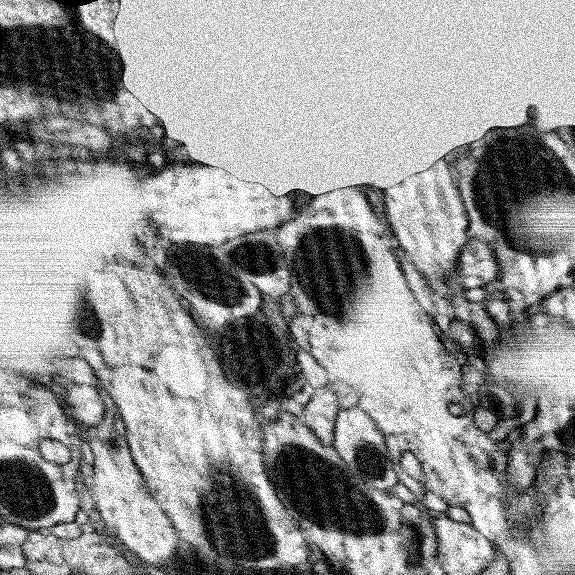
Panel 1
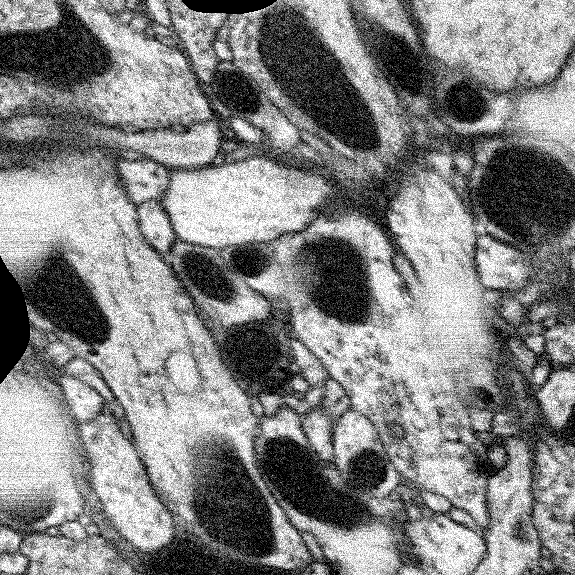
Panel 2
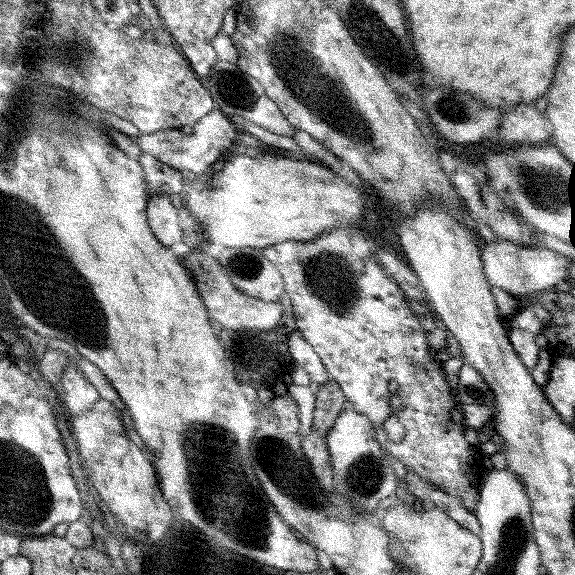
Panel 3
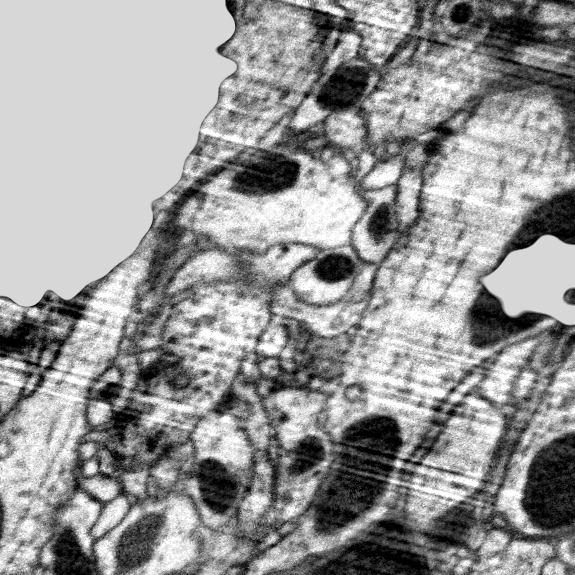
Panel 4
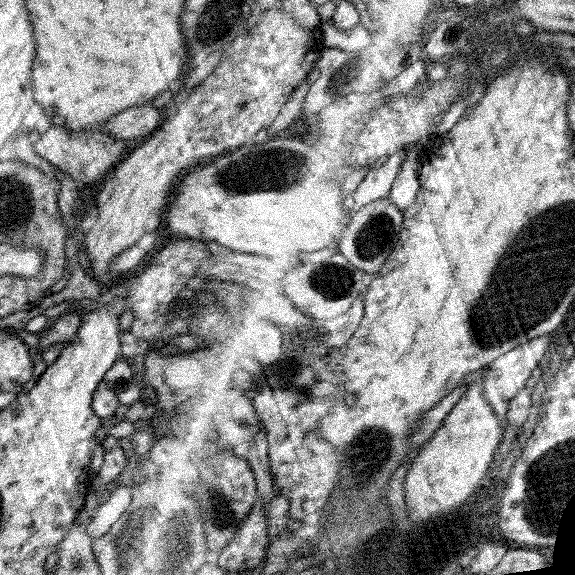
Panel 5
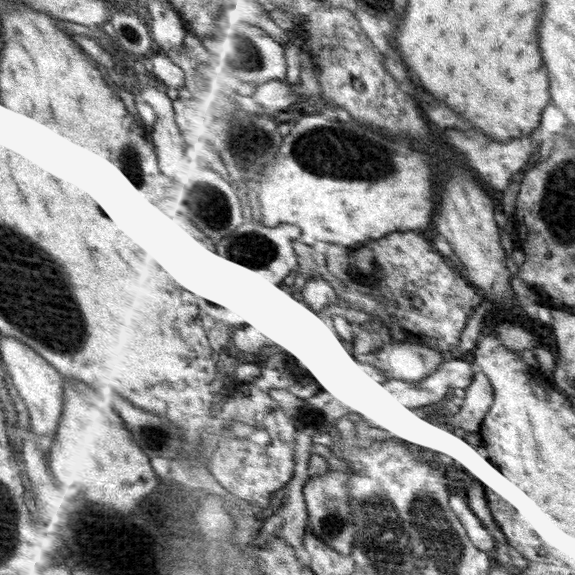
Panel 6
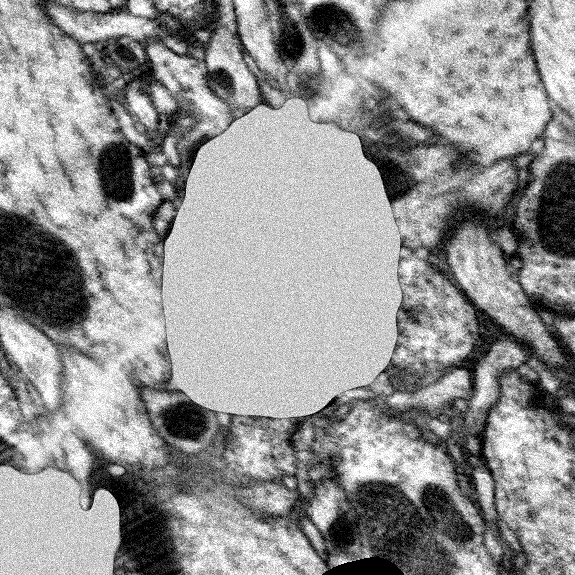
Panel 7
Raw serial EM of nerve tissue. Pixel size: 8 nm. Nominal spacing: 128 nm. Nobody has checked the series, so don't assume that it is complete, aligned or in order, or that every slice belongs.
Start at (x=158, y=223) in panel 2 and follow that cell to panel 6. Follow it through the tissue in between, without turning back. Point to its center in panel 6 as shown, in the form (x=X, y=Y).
(x=166, y=134)

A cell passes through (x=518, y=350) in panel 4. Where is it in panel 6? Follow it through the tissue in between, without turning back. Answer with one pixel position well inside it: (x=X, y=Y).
(x=42, y=388)

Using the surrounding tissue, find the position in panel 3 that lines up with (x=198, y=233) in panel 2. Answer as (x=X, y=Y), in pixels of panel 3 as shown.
(x=198, y=233)

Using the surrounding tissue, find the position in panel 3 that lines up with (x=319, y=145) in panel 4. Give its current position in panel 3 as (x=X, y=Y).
(x=255, y=145)

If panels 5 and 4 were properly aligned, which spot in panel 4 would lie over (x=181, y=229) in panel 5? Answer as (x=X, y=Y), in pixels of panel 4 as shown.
(x=177, y=238)

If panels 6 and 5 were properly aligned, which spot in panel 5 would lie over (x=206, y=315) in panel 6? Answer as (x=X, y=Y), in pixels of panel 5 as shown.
(x=355, y=315)

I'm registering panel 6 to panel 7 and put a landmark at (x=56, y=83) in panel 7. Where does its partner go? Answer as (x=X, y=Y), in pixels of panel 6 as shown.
(x=69, y=72)

